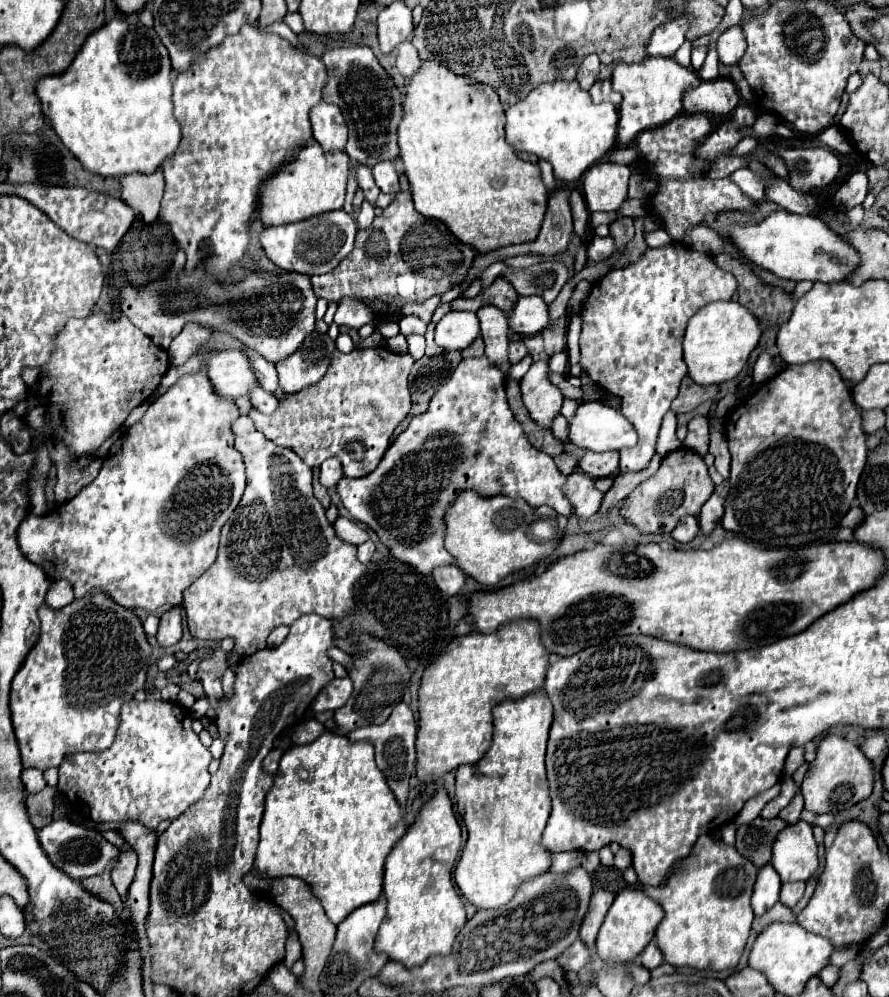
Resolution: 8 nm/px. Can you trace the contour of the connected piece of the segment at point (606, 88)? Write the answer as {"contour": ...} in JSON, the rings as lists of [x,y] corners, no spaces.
{"contour":[[[599,79],[591,89],[589,89],[589,95],[593,97],[595,103],[613,103],[615,107],[621,105],[621,95],[617,91],[613,91],[611,87],[611,81],[609,79]]]}

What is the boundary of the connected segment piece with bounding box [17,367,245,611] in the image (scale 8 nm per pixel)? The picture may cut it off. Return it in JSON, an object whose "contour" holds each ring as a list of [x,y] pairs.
{"contour":[[[201,367],[197,373],[187,373],[187,375],[179,377],[179,381],[175,385],[171,385],[161,397],[157,397],[149,405],[149,409],[143,415],[143,419],[137,425],[133,425],[127,433],[123,433],[113,443],[113,447],[111,447],[107,459],[103,461],[103,467],[101,467],[101,471],[99,471],[99,475],[97,475],[97,479],[93,483],[89,483],[87,487],[83,487],[79,491],[79,495],[75,495],[71,501],[59,505],[55,511],[43,515],[43,517],[29,515],[27,519],[21,521],[21,525],[17,529],[17,543],[19,543],[21,553],[29,561],[33,561],[39,567],[43,567],[45,573],[47,573],[47,577],[51,581],[53,579],[61,579],[61,577],[67,579],[73,585],[73,591],[75,591],[77,599],[83,597],[85,593],[93,591],[93,589],[103,589],[119,605],[129,607],[129,609],[141,607],[141,609],[155,611],[155,609],[159,609],[163,605],[177,605],[177,603],[181,603],[183,591],[195,579],[199,579],[213,565],[213,561],[217,559],[217,545],[219,545],[221,527],[227,523],[227,519],[237,509],[237,505],[239,505],[239,501],[243,497],[243,489],[245,489],[245,465],[243,465],[241,453],[233,445],[233,441],[235,441],[233,421],[235,419],[239,419],[239,409],[237,409],[235,401],[225,399],[223,395],[219,395],[211,387],[211,381],[207,377],[207,367]]]}

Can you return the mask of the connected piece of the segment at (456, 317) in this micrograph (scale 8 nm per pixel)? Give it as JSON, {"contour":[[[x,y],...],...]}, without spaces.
{"contour":[[[451,311],[435,327],[435,343],[445,351],[469,347],[477,335],[479,319],[467,311]]]}

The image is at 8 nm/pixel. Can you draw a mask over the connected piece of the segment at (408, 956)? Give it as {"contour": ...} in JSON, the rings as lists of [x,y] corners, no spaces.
{"contour":[[[439,789],[435,797],[421,807],[415,823],[407,829],[403,839],[399,839],[399,843],[391,849],[391,853],[385,859],[383,893],[387,897],[387,915],[375,937],[377,953],[385,953],[391,961],[397,961],[403,967],[411,969],[423,965],[433,955],[447,955],[451,951],[457,933],[463,929],[467,921],[463,899],[453,885],[453,869],[459,861],[462,847],[461,828],[455,819],[453,805],[447,797],[447,791]]]}

